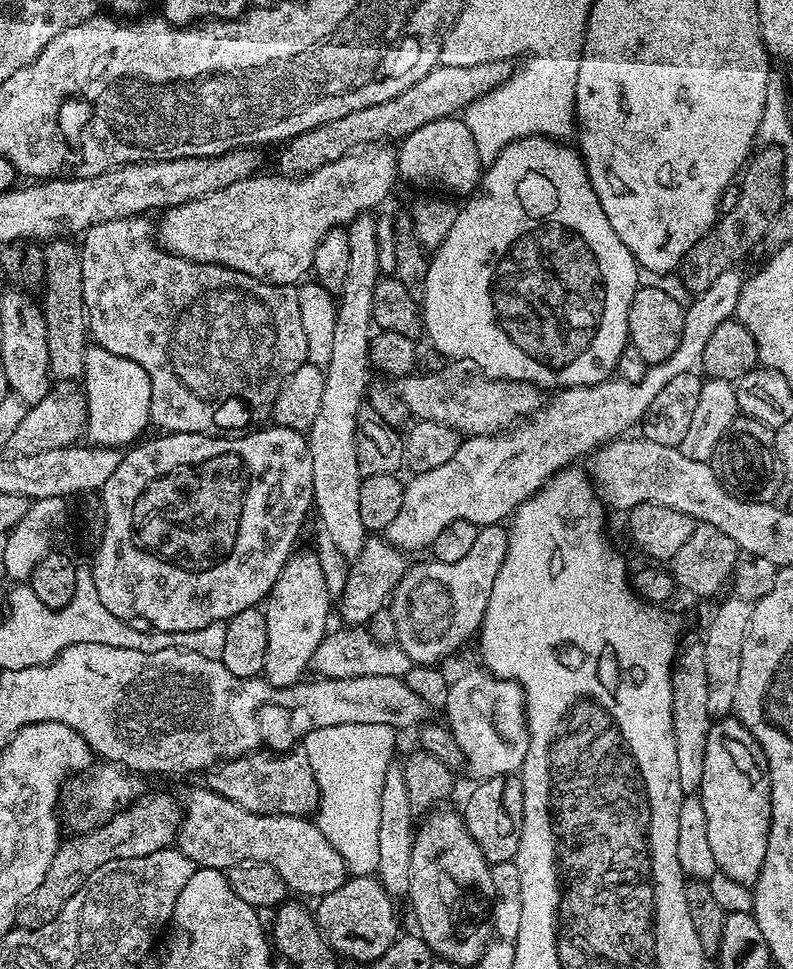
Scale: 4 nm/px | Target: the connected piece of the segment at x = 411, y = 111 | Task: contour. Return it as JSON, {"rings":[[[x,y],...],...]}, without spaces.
{"rings":[[[491,60],[478,66],[446,66],[440,64],[432,68],[426,78],[414,82],[402,94],[390,98],[390,102],[382,102],[378,106],[366,106],[362,110],[354,110],[354,114],[346,114],[346,118],[334,118],[334,122],[326,122],[317,128],[311,128],[301,136],[289,139],[280,152],[279,171],[285,176],[299,178],[309,172],[318,170],[322,165],[342,158],[346,153],[361,146],[387,141],[387,136],[403,138],[435,119],[446,119],[463,113],[469,104],[473,104],[479,96],[504,83],[513,75],[514,68],[507,60]]]}

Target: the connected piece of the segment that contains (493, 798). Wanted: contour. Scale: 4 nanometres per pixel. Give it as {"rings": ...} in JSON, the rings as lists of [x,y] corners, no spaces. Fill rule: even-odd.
{"rings":[[[519,775],[495,776],[481,780],[468,796],[462,807],[464,825],[470,838],[478,844],[478,850],[487,858],[489,865],[513,862],[522,834],[522,782]]]}

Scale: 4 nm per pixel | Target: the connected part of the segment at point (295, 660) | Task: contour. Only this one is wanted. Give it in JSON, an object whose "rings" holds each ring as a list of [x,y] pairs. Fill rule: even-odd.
{"rings":[[[297,551],[289,556],[284,564],[282,574],[278,582],[274,582],[272,591],[268,594],[268,599],[263,605],[262,611],[266,618],[266,662],[262,673],[263,679],[272,683],[276,688],[285,688],[291,684],[301,683],[300,676],[309,669],[312,654],[322,642],[322,638],[329,631],[328,625],[328,603],[330,597],[326,590],[326,578],[322,574],[322,566],[315,551]]]}

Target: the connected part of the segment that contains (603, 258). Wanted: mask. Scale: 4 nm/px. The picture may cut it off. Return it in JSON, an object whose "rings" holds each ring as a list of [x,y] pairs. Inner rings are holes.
{"rings":[[[527,136],[515,140],[501,150],[498,158],[483,169],[479,187],[469,195],[457,211],[454,226],[446,234],[446,238],[431,253],[426,274],[426,286],[422,301],[422,328],[429,336],[431,347],[436,348],[446,358],[455,358],[467,362],[482,370],[483,375],[494,380],[521,380],[534,384],[541,390],[559,390],[574,386],[590,386],[601,384],[615,373],[618,358],[622,358],[622,350],[629,347],[628,315],[630,302],[634,298],[638,285],[641,283],[641,269],[636,260],[626,250],[622,238],[614,234],[614,226],[602,214],[598,194],[588,181],[588,171],[584,165],[584,157],[575,147],[567,148],[564,142],[547,136]]]}

